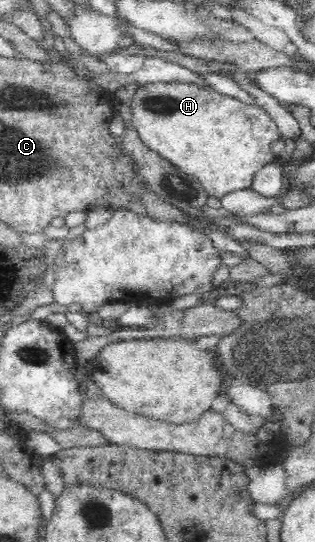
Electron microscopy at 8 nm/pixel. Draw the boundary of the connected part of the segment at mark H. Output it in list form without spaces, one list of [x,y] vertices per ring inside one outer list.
[[[177,82],[141,86],[132,98],[130,109],[132,126],[139,139],[182,173],[197,178],[208,196],[213,198],[221,199],[229,192],[249,189],[255,171],[273,162],[270,144],[282,137],[277,125],[263,107],[245,104],[238,98],[195,84]]]

